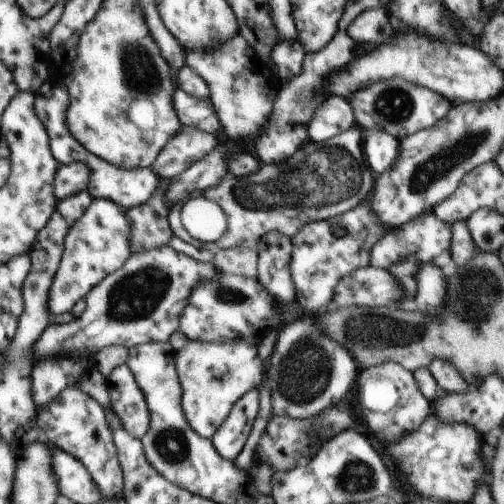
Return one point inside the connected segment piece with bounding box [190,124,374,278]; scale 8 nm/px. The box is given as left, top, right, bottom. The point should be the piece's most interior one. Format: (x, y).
(322, 180)

